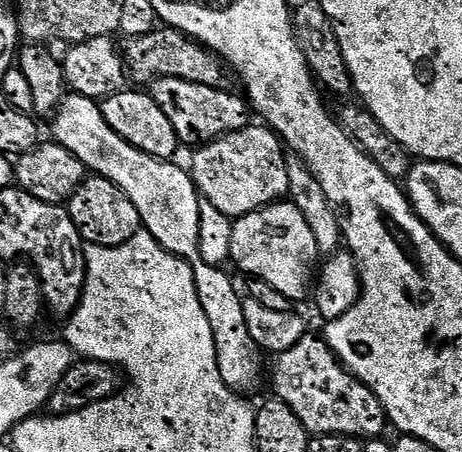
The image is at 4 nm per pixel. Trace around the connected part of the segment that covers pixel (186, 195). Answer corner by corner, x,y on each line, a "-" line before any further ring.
79,93
64,96
63,101
53,114
53,120
55,120
54,140
58,144
64,145
83,164
84,170
109,179
118,189
125,191
125,195
129,195
133,207
137,207
139,219
145,232
153,235
155,242
165,251
177,255
191,265
197,285
197,299
201,299
201,307
205,307
205,319
209,319
209,327
213,327
213,343
217,347
217,367
221,371
221,379
234,393
251,395
251,392
262,381
264,384
265,365
263,369
263,360
265,360
265,354
257,343
253,343
253,335
249,335
249,327
245,327
244,298
241,293
239,297
230,275
222,273
215,265
206,265
199,258
199,228
203,225
203,217
199,214
199,205
201,206
199,190
191,180
190,172
184,166
182,169
181,166
174,165
176,163
174,160
151,157
148,153
143,153
137,147
133,147
125,139
121,139
121,135
117,135
117,131
113,131
113,127
109,127
109,123
105,123
102,108
92,98
83,97

